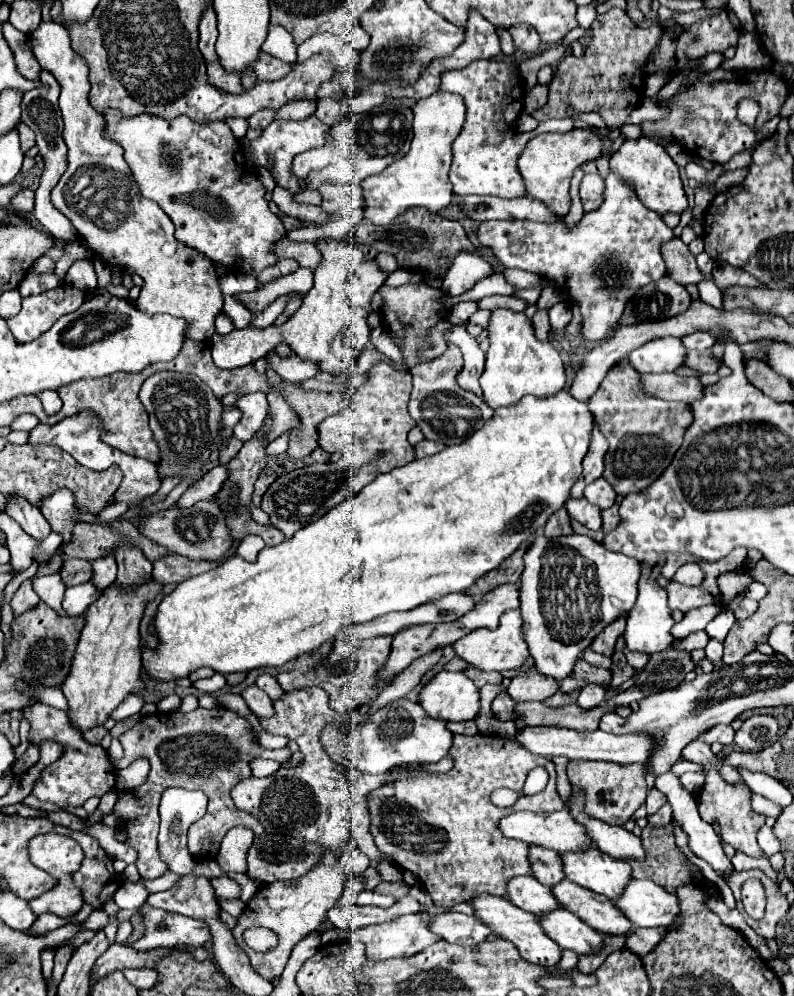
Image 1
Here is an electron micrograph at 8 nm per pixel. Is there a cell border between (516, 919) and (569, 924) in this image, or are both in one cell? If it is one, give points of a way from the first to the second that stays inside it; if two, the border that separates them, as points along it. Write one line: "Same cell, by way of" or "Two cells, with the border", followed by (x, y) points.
Two cells, with the border (537, 916), (539, 925), (542, 927), (542, 930), (544, 930), (544, 932), (552, 940), (554, 940), (554, 942), (556, 942), (556, 944), (562, 949)

